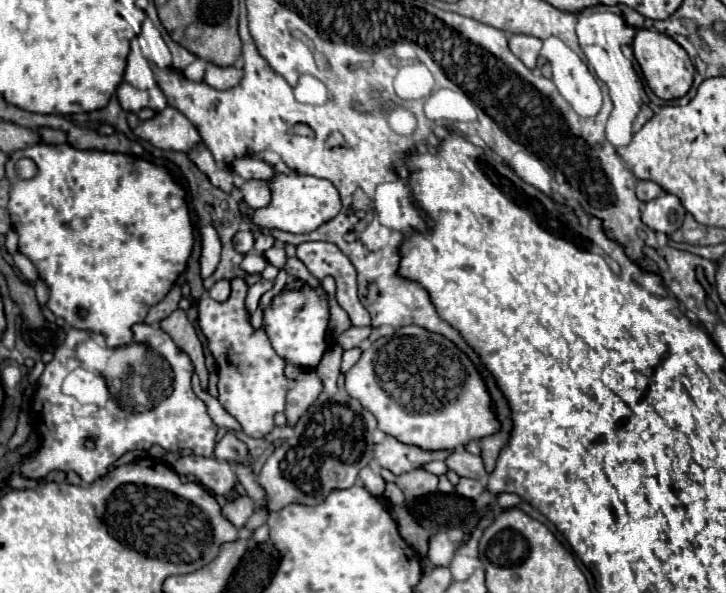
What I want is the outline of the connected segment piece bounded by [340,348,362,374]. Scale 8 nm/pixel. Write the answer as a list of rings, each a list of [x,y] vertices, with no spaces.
[[[362,348],[346,350],[346,352],[342,354],[342,366],[340,366],[340,372],[342,372],[342,374],[346,374],[346,372],[356,364],[356,360],[360,358],[360,354],[362,354]]]

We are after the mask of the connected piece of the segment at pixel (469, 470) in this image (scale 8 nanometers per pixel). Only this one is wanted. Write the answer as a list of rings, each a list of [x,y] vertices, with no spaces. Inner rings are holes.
[[[456,448],[454,452],[450,452],[444,462],[446,462],[448,470],[454,470],[458,476],[466,476],[466,478],[474,478],[474,480],[486,480],[486,476],[488,476],[480,456],[474,456],[470,452],[466,452],[464,448]]]

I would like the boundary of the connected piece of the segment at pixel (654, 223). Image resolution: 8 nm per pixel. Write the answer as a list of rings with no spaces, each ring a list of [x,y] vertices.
[[[662,194],[644,206],[642,222],[652,230],[664,232],[670,236],[682,226],[684,214],[686,210],[674,194]]]

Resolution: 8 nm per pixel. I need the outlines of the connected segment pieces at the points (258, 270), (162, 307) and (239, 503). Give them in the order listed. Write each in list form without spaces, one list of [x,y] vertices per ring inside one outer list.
[[[246,254],[240,268],[246,272],[246,274],[262,274],[262,270],[266,268],[266,258],[260,256],[260,254]]]
[[[176,284],[176,286],[172,286],[172,290],[168,292],[168,296],[166,296],[160,304],[156,304],[156,306],[152,306],[152,308],[148,310],[146,322],[148,322],[150,326],[154,326],[154,324],[162,322],[164,318],[168,318],[168,316],[178,308],[180,298],[182,298],[182,292],[180,292],[180,286]]]
[[[238,496],[238,498],[234,498],[222,506],[222,516],[228,522],[232,522],[238,530],[244,528],[246,520],[252,512],[254,512],[254,502],[248,496]]]

